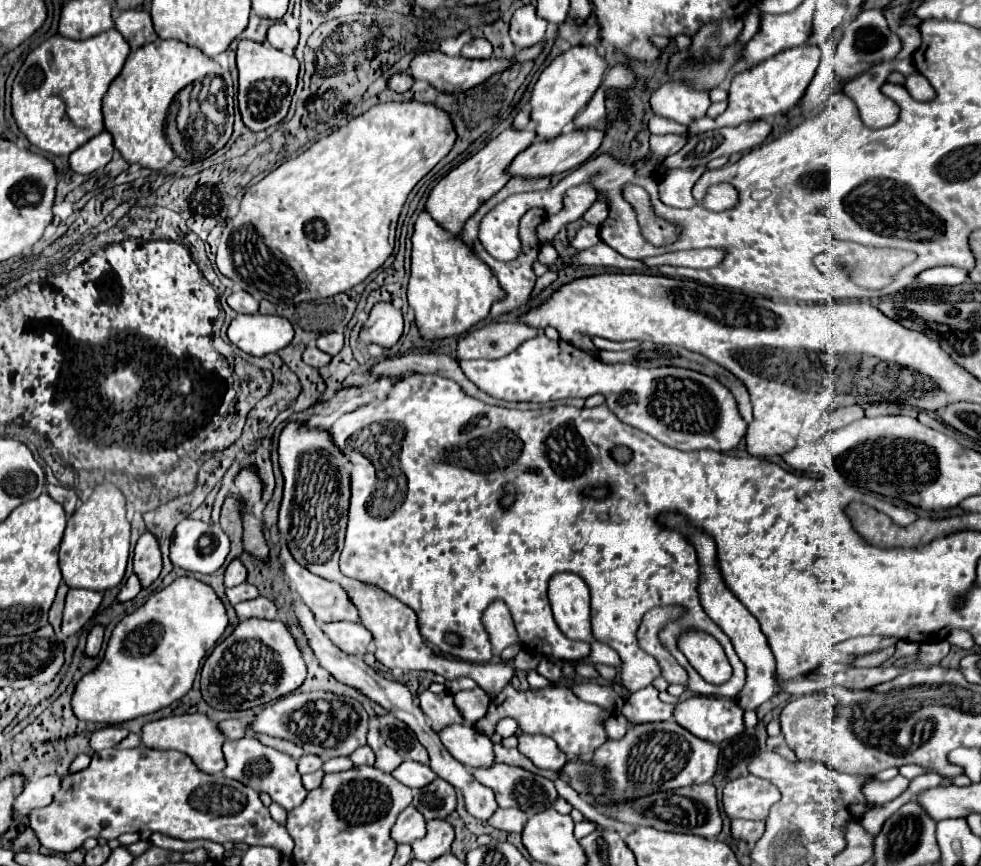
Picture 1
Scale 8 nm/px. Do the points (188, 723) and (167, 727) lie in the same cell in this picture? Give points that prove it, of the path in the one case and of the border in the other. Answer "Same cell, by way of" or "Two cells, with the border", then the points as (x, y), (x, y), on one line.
Same cell, by way of (177, 727)

